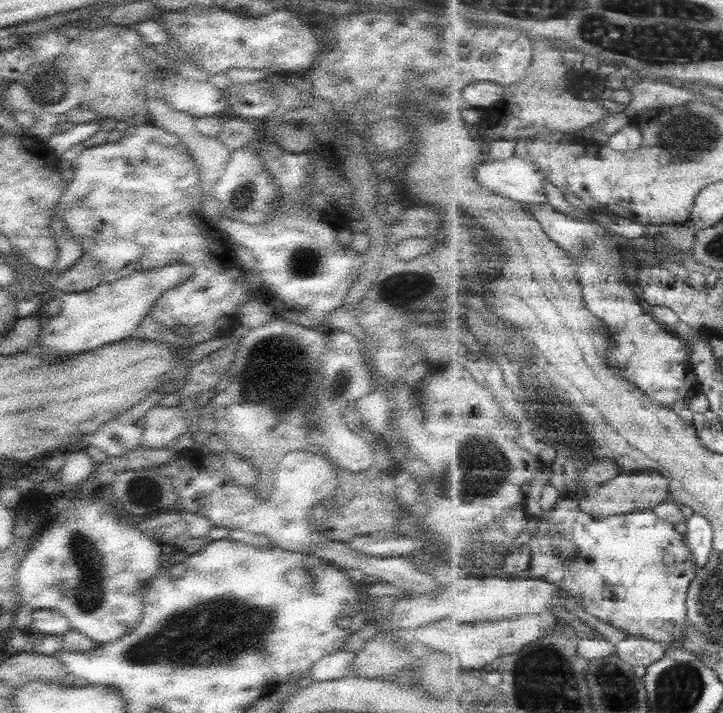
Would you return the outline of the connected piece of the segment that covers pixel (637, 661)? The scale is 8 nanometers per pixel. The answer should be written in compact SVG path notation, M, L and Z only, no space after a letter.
M628 636L617 645L618 656L633 667L650 665L662 660L670 646L644 637Z

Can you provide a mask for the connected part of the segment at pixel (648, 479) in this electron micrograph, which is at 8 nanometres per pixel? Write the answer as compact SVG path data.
M638 472L636 474L622 474L612 478L610 482L600 485L595 490L587 492L580 498L584 512L594 514L600 518L627 515L640 511L652 511L656 506L671 500L671 480L660 472Z

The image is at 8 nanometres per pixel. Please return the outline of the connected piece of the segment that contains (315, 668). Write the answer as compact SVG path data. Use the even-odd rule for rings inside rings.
M340 649L335 653L322 656L310 668L310 676L308 677L314 683L342 679L350 674L356 653L358 652L346 652L346 650Z

